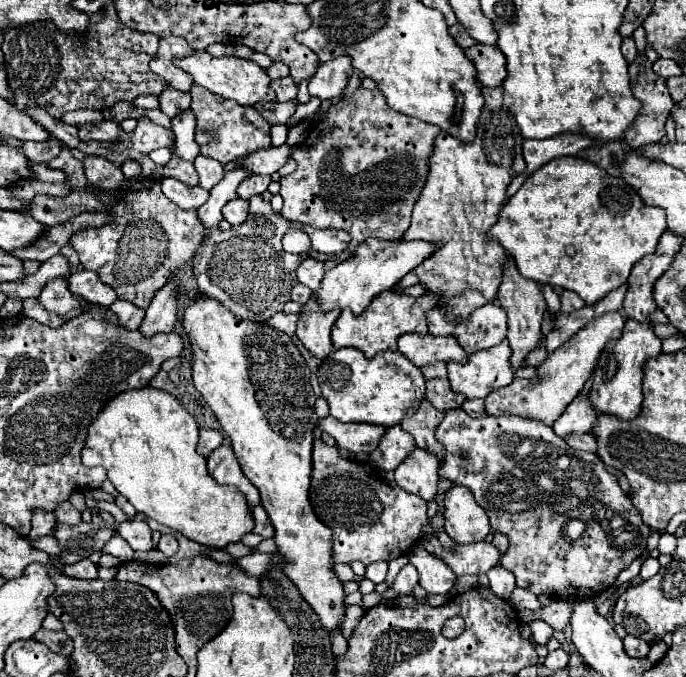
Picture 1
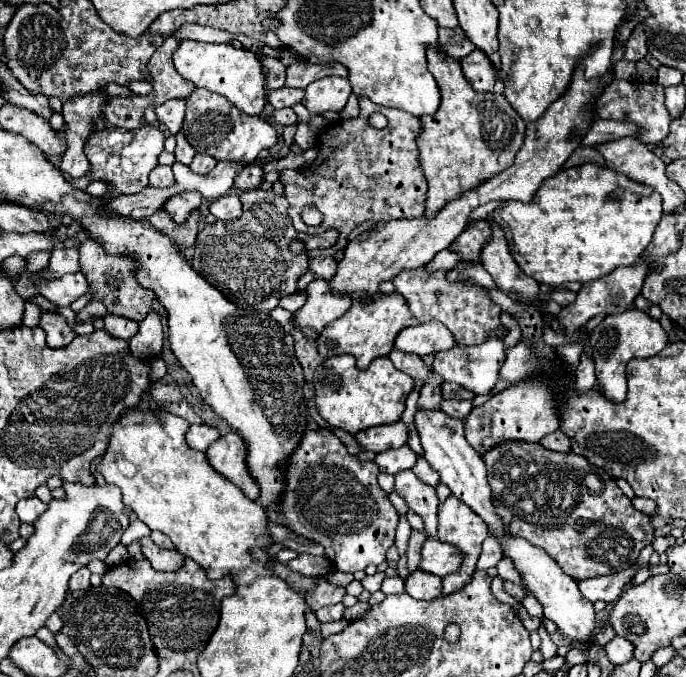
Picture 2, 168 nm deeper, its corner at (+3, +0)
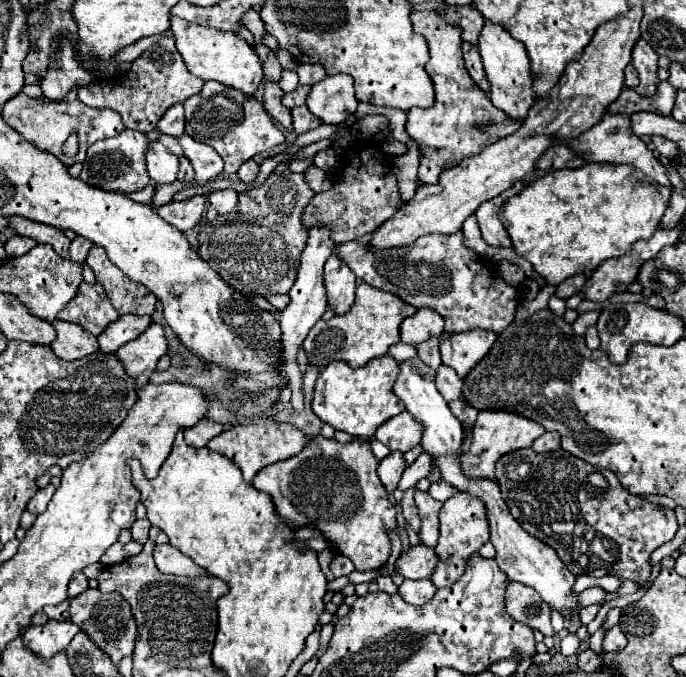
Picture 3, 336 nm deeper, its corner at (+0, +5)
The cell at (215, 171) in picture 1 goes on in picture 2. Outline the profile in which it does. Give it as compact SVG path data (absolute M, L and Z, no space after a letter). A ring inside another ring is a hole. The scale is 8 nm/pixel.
M197 153L197 155L193 157L193 163L191 163L189 167L191 167L191 171L193 171L193 173L199 173L199 175L207 175L207 173L211 173L211 171L215 169L215 165L217 165L217 161L215 161L211 155L205 155L205 153Z

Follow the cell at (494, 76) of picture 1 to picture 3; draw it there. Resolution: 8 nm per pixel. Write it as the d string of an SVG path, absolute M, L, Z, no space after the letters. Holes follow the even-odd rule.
M472 48L470 52L464 54L464 64L466 64L466 70L468 74L472 76L472 80L484 90L488 92L490 90L490 82L486 78L486 72L484 72L484 66L482 66L482 60L480 60L480 52L476 48Z

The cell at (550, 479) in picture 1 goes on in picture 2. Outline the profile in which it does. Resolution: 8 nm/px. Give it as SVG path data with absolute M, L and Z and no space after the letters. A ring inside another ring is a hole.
M505 441L491 447L483 455L483 461L487 465L493 507L503 519L509 535L527 539L531 545L543 549L575 581L619 573L631 567L639 557L639 551L653 541L653 527L649 517L631 505L631 499L617 487L615 479L611 479L603 469L591 465L581 455L557 453L545 449L539 443Z

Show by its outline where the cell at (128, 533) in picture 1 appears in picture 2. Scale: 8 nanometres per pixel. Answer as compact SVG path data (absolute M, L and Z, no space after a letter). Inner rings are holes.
M143 537L139 539L141 543L141 551L145 555L145 559L159 571L171 571L171 569L177 569L179 565L183 565L183 555L177 553L175 549L173 551L165 551L165 549L159 549L151 537Z

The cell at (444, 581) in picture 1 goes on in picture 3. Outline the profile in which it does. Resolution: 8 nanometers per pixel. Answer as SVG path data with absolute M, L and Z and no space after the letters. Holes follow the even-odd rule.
M404 580L398 588L400 598L414 606L426 604L434 596L434 592L436 592L436 588L434 588L434 584L430 584L430 580Z

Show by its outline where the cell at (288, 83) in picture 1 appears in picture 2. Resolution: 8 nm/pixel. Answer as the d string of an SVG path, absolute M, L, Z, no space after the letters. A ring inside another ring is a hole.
M281 87L281 89L269 91L269 99L267 101L273 105L273 109L283 109L283 107L293 107L301 99L303 99L303 91L301 89Z

